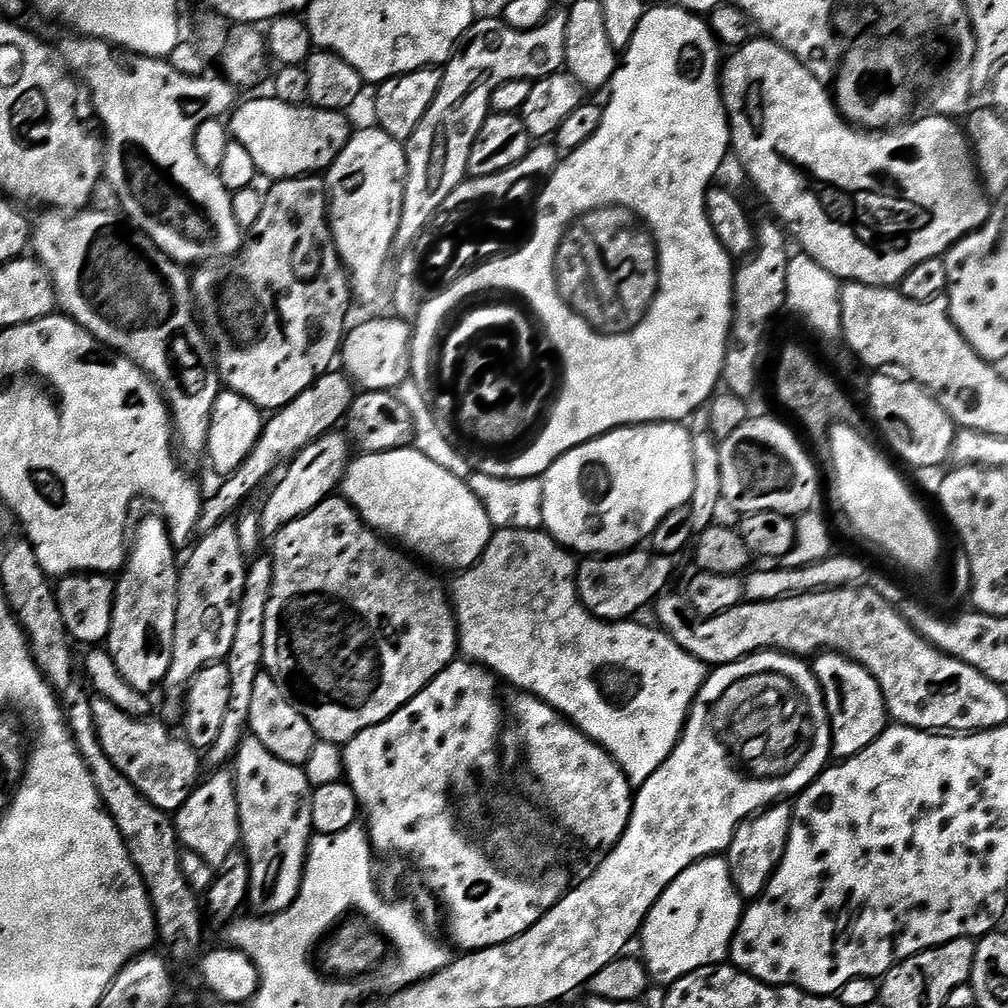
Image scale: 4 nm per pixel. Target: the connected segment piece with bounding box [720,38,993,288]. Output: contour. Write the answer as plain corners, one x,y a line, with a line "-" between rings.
756,38
749,39
747,44
740,45
739,48
735,49
731,53
732,56
723,61
722,71
720,73
720,95
724,97
724,108
728,112
728,128
732,132
732,142
730,145
731,151
734,156
740,159
740,164
744,167
744,172
746,175
752,179
752,184
761,192
762,195
768,199
768,204
773,208
776,213
774,213
775,219
779,221
781,225
790,233
791,239
796,240
801,244
803,255
814,258
814,262
818,262
818,266
822,266
826,270
830,270
830,274
834,274
836,279
841,282
851,282
853,284
869,284
875,288
890,288
899,285
902,278
906,278
906,274
910,274
910,270
914,270
914,266
918,266
918,262
926,262
930,258
935,256
943,257
947,253
948,249
952,248
958,243
963,236
969,236
971,232
977,232
984,223
990,218
990,214
993,210
993,205
990,203
990,197
984,190
983,184
980,183
980,174
976,171
976,162
972,154
972,145
969,144
968,138
963,127
960,128
955,119
949,118
947,116
937,116
935,114
927,114
921,120
913,119
911,122
901,123
899,126
893,127
891,130
865,130
857,125
849,124
847,120
844,119
840,114
840,109
836,107
836,101
834,99
833,93
829,91
822,81
818,78
814,78
814,74
810,74
810,70
806,70
806,66
802,66
802,62
798,58
794,58
794,54
790,54
790,50
786,50
773,40
767,38

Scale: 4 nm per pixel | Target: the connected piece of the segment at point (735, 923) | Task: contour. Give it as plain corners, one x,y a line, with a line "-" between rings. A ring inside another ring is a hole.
723,855
694,862
654,902
638,933
639,955
653,985
671,986
694,970
723,964
732,951
732,939
744,917
745,901
730,878
730,866

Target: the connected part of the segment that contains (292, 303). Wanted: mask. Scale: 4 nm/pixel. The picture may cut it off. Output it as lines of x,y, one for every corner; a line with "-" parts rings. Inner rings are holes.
313,174
298,178
286,178
275,181
271,187
272,189
267,189
264,192
262,215
259,216
258,222
254,222
252,228
247,229
244,247
235,256
216,258
211,262
205,262
191,273
192,297
196,299
198,319
204,331
207,332
208,339
212,342
212,351
216,353
216,369
220,371
223,387
227,391
242,394
242,398
254,402
254,406
258,406
268,414
294,402
294,398
298,398
298,394
302,394
302,390
309,388
319,376
323,376
335,365
332,364
335,360
337,363
342,352
346,329
350,324
348,307
354,304
352,281
348,275
348,269
341,262
336,243
332,241
332,225
328,214
330,197
325,177
320,174

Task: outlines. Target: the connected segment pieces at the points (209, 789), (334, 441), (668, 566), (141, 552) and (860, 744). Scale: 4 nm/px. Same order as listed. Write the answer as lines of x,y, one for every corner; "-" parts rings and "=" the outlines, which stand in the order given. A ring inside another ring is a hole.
216,770
203,784
197,783
195,790
186,798
186,802
174,814
177,837
187,851
206,858
214,866
226,862
226,858
241,847
240,819
238,818
238,798
233,773
228,770
=
333,430
322,438
310,442
283,469
284,480
276,484
276,489
268,496
264,509
259,509
260,531
265,537
275,538
287,524
300,516
305,516
314,506
318,506
341,487
344,471
354,456
354,448
343,431
=
651,550
588,558
576,569
576,589
586,610
598,619
626,620
635,617
635,612
642,611
648,603
649,607
667,589
664,587
672,580
672,564
673,557
660,556
=
153,514
148,516
140,525
135,525
134,535
130,540
130,547
126,552
126,563
119,573
118,579
115,581
116,601
114,602
114,610
112,611
112,625
110,626
110,634
106,641
106,651
114,658
114,666
118,666
118,671
122,673
122,678
126,678
126,682
130,682
130,686
134,686
134,690
142,690
151,693
152,688
159,689
163,685
166,674
170,670
170,662
172,661
172,651
174,650
174,622
176,621
176,607
178,606
178,582
180,581
180,568
178,560
176,564
176,552
172,539
168,537
168,525
159,515
=
841,652
819,653
810,667
826,702
828,721
832,731
832,756
837,761
848,760
866,750
889,727
890,717
884,704
884,695
874,678
858,662
846,658

